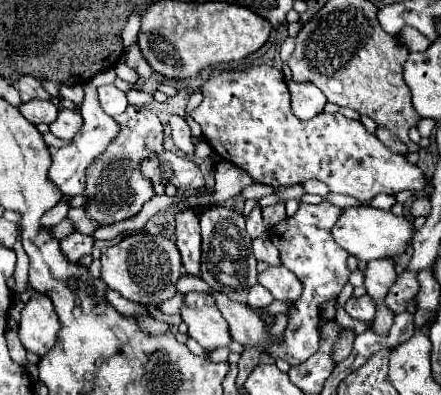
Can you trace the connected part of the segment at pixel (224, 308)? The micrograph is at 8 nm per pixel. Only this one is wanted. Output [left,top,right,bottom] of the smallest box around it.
[210,290,286,350]

